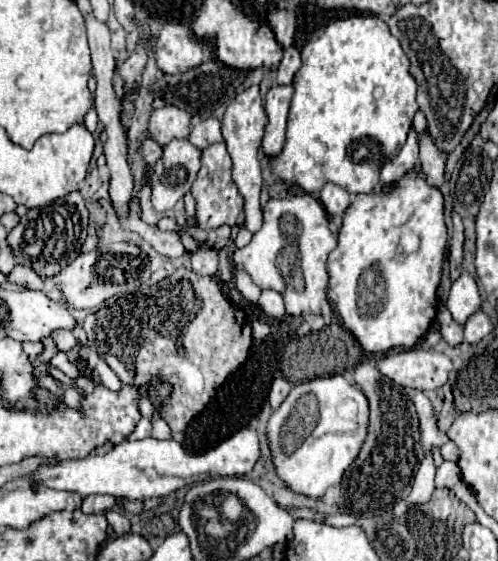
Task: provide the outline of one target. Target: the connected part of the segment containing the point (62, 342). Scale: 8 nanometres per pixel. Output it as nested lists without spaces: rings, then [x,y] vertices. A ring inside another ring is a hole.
[[[54,330],[50,336],[56,342],[58,350],[64,350],[64,352],[68,352],[70,348],[74,348],[78,344],[78,340],[76,340],[72,330]]]

